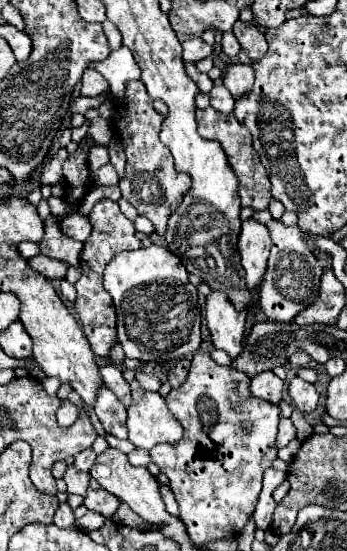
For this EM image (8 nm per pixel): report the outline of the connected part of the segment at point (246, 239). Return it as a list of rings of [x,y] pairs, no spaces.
[[[253,217],[243,221],[239,235],[239,255],[249,289],[261,283],[261,277],[267,269],[269,247],[271,247],[271,235],[267,233],[267,227]]]

